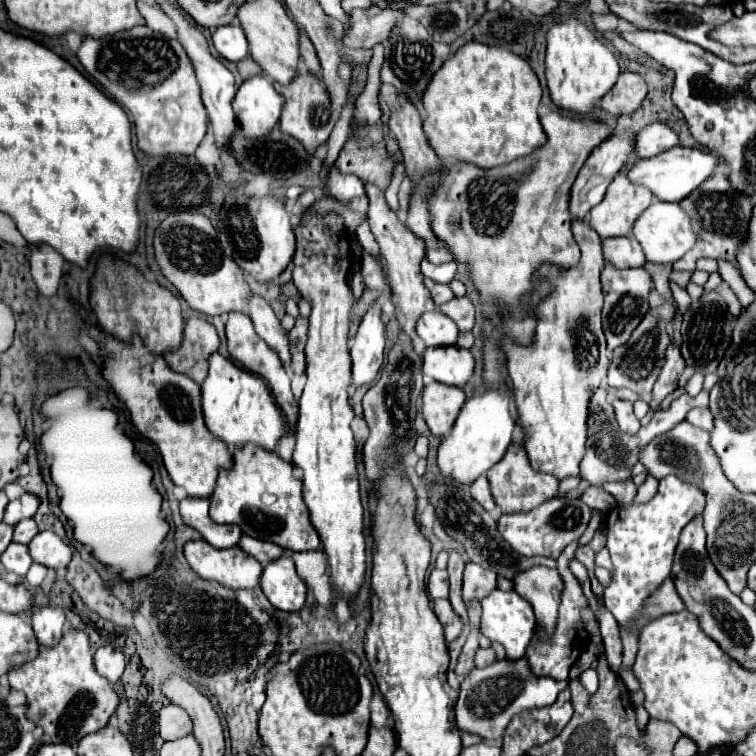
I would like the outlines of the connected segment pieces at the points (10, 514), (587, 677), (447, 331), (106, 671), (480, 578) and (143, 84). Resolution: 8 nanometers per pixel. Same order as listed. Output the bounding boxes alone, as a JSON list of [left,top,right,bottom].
[[5,493,39,525],[581,669,597,693],[417,309,459,347],[95,645,125,683],[463,563,497,607],[77,27,207,155]]

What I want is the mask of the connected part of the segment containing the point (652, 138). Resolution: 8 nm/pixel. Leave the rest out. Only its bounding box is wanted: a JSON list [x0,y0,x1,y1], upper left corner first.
[633,123,679,157]

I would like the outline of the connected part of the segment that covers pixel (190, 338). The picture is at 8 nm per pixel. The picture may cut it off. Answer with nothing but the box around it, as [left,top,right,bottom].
[163,319,219,383]

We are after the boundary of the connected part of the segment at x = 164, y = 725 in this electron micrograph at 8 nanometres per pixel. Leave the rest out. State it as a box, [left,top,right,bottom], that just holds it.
[159,703,191,741]

